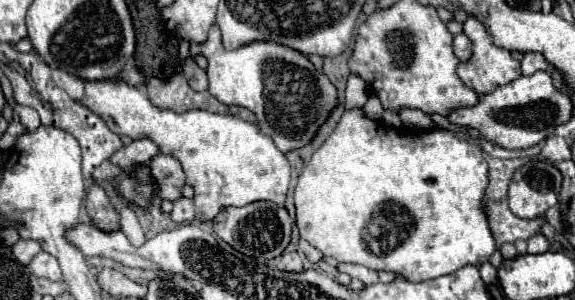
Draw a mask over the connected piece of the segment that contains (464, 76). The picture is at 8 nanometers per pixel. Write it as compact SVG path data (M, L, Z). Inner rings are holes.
M470 16L464 22L464 34L474 44L474 56L470 58L470 62L458 64L458 76L468 88L476 90L478 94L486 94L486 92L492 92L492 88L504 86L504 84L508 84L520 76L520 62L516 58L512 58L512 54L506 48L500 48L492 42L492 36L488 34L488 30L484 28L484 24L478 18Z

